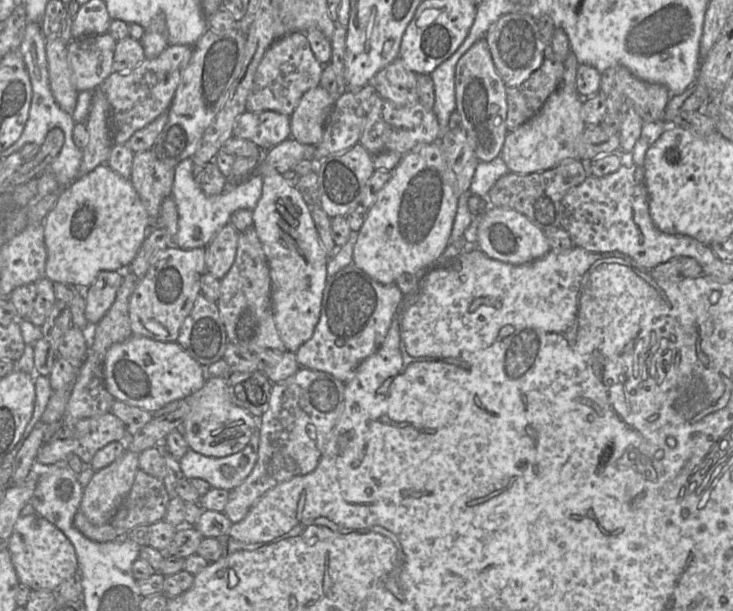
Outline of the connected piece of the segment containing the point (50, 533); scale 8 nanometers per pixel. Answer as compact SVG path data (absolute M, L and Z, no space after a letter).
M37 513L17 519L7 549L19 582L31 590L55 591L63 581L78 571L76 552L70 540Z

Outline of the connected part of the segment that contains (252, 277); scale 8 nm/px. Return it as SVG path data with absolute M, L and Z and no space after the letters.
M254 227L239 233L234 263L227 274L220 279L220 297L215 303L224 324L228 342L241 346L251 353L259 353L265 349L287 351L276 328L269 266Z

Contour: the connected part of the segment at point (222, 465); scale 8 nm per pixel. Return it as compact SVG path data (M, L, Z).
M261 419L247 445L239 452L225 457L209 457L189 449L179 459L185 478L201 478L211 487L231 491L251 473L258 458Z

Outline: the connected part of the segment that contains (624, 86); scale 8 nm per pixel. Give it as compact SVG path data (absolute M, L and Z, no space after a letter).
M625 67L616 68L615 83L624 97L633 101L635 110L643 122L652 123L663 119L672 96L666 86L645 82Z

